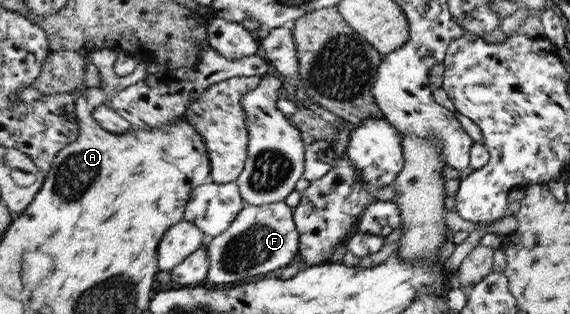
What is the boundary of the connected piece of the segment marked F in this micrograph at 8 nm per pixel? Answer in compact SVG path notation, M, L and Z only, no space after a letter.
M285 201L261 206L246 205L229 228L206 240L207 280L219 286L248 280L279 268L289 267L299 251L300 233L295 223L294 208Z

